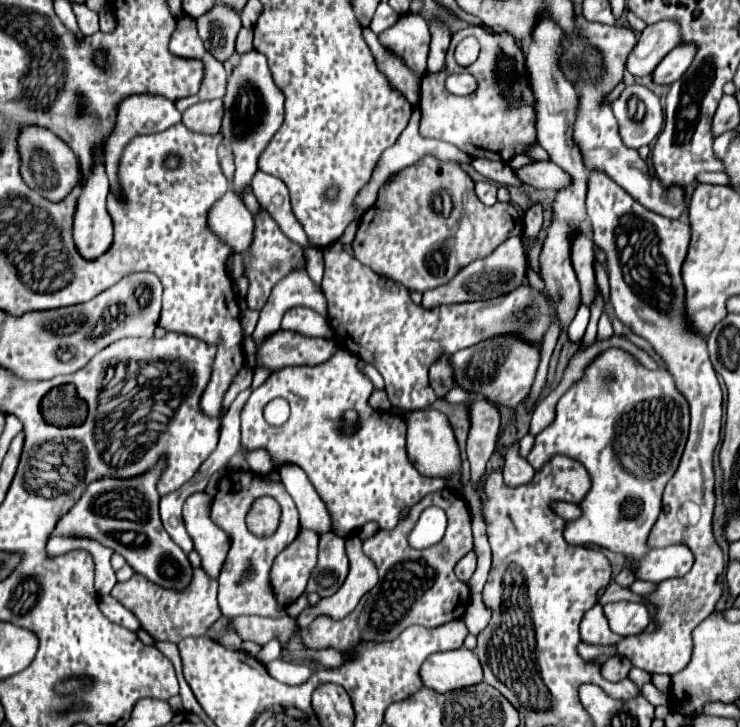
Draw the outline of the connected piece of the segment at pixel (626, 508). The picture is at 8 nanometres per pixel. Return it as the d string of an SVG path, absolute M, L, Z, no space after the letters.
M610 349L595 359L585 376L570 387L570 391L558 401L556 419L540 435L536 435L536 445L528 455L528 461L534 469L540 469L552 455L562 453L580 461L590 477L592 489L586 499L580 503L584 515L576 521L570 521L564 529L564 539L574 545L600 545L614 553L624 553L630 557L630 563L636 563L636 577L644 581L660 583L664 579L682 577L690 571L694 555L684 545L674 545L666 549L648 549L646 537L660 515L660 497L678 469L686 439L688 439L688 401L676 389L674 379L668 371L648 371L642 365L634 365L626 353L620 349Z

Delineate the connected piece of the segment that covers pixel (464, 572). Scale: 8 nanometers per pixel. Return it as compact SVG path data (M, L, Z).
M474 551L466 553L466 555L456 563L456 575L458 575L460 581L468 581L468 579L472 577L474 569L476 569L476 553L474 553Z

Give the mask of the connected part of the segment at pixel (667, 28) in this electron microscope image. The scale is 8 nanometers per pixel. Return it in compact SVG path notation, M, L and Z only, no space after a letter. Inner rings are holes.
M660 21L658 25L648 25L636 47L626 59L626 69L634 77L650 75L656 65L678 45L678 25L672 21Z

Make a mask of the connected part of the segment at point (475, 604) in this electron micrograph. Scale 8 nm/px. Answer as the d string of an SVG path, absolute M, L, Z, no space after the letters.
M472 593L470 597L470 603L466 607L466 613L464 613L464 621L466 621L466 627L472 635L478 635L490 621L490 607L486 607L484 599L482 599L482 593Z

